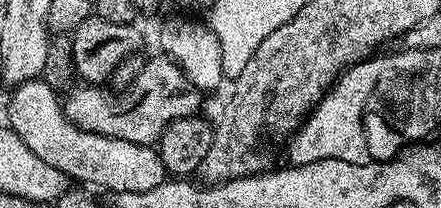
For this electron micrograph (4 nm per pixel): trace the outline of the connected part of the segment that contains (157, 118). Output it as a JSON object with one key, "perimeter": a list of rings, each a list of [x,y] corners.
{"perimeter":[[[164,54],[156,55],[146,59],[143,70],[125,92],[114,92],[105,86],[74,87],[63,100],[67,119],[84,131],[126,139],[127,142],[156,145],[165,133],[165,125],[194,115],[203,99],[202,93],[190,84],[178,64]]]}

